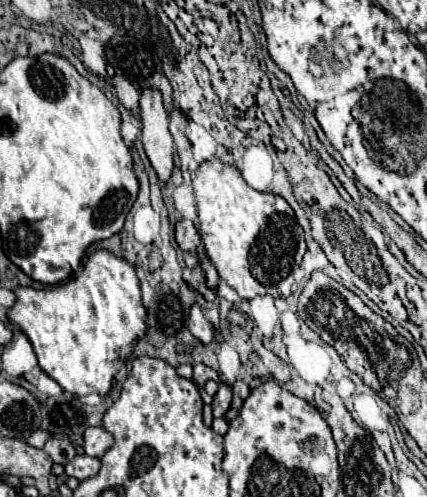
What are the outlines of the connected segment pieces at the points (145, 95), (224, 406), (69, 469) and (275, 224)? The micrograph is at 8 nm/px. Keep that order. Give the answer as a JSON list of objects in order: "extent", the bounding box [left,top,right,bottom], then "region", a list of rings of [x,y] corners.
[{"extent":[140,87,174,183],"region":[[[146,87],[140,91],[140,115],[142,115],[142,143],[146,155],[162,183],[172,175],[174,141],[168,131],[168,113],[162,105],[160,91]]]},{"extent":[212,383,232,417],"region":[[[222,383],[220,389],[218,389],[218,393],[214,395],[214,403],[212,403],[212,407],[214,407],[214,417],[224,415],[224,413],[230,409],[230,405],[232,405],[232,389]]]},{"extent":[64,455,100,481],"region":[[[76,455],[72,461],[64,465],[64,473],[70,477],[76,477],[78,481],[94,477],[98,471],[100,471],[100,459],[90,455]]]},{"extent":[192,159,306,299],"region":[[[212,159],[202,163],[192,175],[194,199],[198,209],[200,237],[206,247],[206,255],[218,269],[222,281],[226,281],[240,297],[254,299],[256,295],[272,295],[280,297],[280,283],[286,281],[296,267],[300,267],[302,257],[306,253],[304,231],[296,221],[294,209],[274,193],[260,193],[252,189],[240,175],[240,171],[232,165],[224,165],[220,159]]]}]

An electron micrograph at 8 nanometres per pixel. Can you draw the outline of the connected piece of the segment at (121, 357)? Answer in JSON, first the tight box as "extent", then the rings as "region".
{"extent":[8,249,148,397],"region":[[[98,249],[88,255],[80,269],[74,273],[72,281],[62,281],[48,289],[20,287],[14,293],[16,303],[8,311],[8,319],[16,323],[30,339],[40,369],[50,375],[64,391],[76,393],[78,397],[86,397],[92,393],[104,397],[110,391],[114,375],[132,353],[134,343],[140,341],[148,331],[146,309],[142,305],[140,281],[136,277],[134,265],[106,249]]]}

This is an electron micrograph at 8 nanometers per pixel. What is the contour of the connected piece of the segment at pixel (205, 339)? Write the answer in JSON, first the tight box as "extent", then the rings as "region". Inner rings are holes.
{"extent":[190,305,214,345],"region":[[[192,305],[192,309],[190,309],[190,333],[202,345],[210,345],[214,339],[214,329],[198,305]]]}

